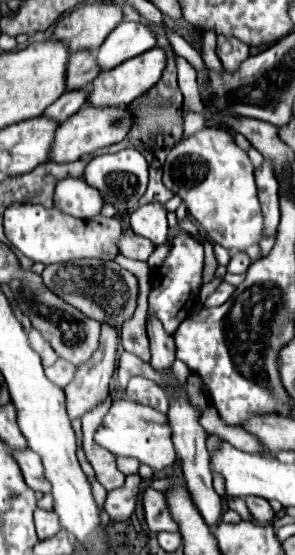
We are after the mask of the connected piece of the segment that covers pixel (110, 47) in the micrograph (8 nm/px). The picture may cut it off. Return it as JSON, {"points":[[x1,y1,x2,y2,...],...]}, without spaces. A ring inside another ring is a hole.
{"points":[[124,21,100,45,96,59,102,69,112,69,124,63,126,59,132,59,136,55,150,51,152,47,156,47,156,35,152,27,142,25,142,23]]}

